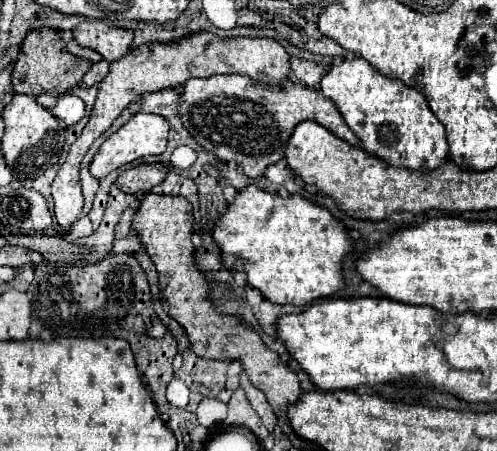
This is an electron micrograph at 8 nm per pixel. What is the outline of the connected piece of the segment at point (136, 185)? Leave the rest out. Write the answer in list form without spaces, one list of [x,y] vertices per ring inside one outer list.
[[[140,164],[120,174],[116,186],[126,194],[146,194],[166,178],[166,172],[168,170],[162,164]]]

